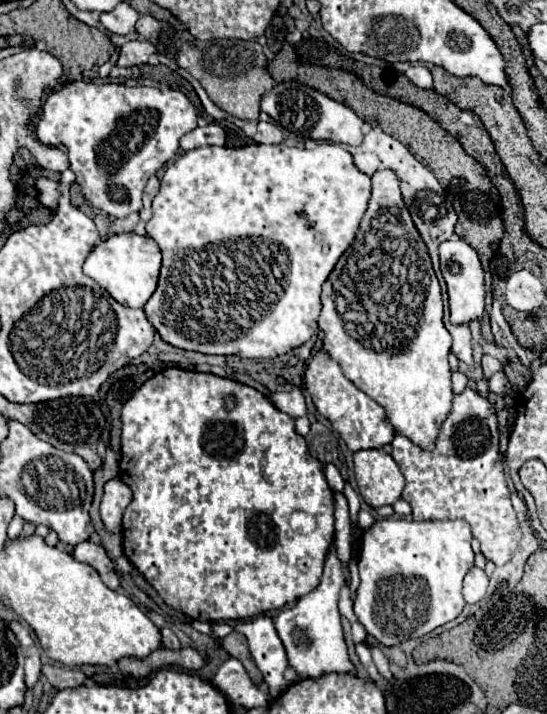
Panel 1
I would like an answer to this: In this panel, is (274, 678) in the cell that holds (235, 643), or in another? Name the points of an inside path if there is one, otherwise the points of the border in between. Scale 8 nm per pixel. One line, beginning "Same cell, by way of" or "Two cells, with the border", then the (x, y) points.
Two cells, with the border (218, 641), (223, 640), (232, 632), (244, 635), (247, 638), (248, 648), (253, 661), (260, 669), (260, 674), (264, 677), (264, 681)

